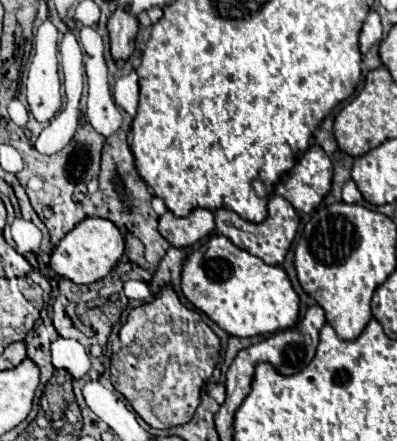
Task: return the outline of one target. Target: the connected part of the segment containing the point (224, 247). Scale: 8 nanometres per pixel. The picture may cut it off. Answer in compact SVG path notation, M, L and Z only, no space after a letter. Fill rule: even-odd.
M213 234L203 246L185 258L181 292L221 330L237 338L273 334L291 328L299 316L299 296L285 270L281 266L269 266L261 258L237 248L223 234Z

